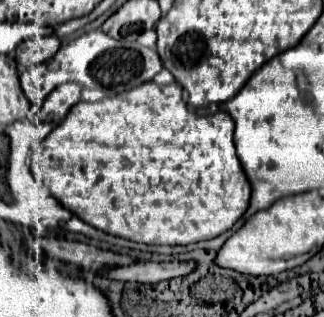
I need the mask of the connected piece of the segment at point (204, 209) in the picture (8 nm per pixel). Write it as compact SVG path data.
M146 82L112 98L78 102L40 144L30 150L30 172L82 222L142 244L194 244L230 230L246 212L250 184L234 148L234 120L226 112L198 116L182 100L182 86Z

